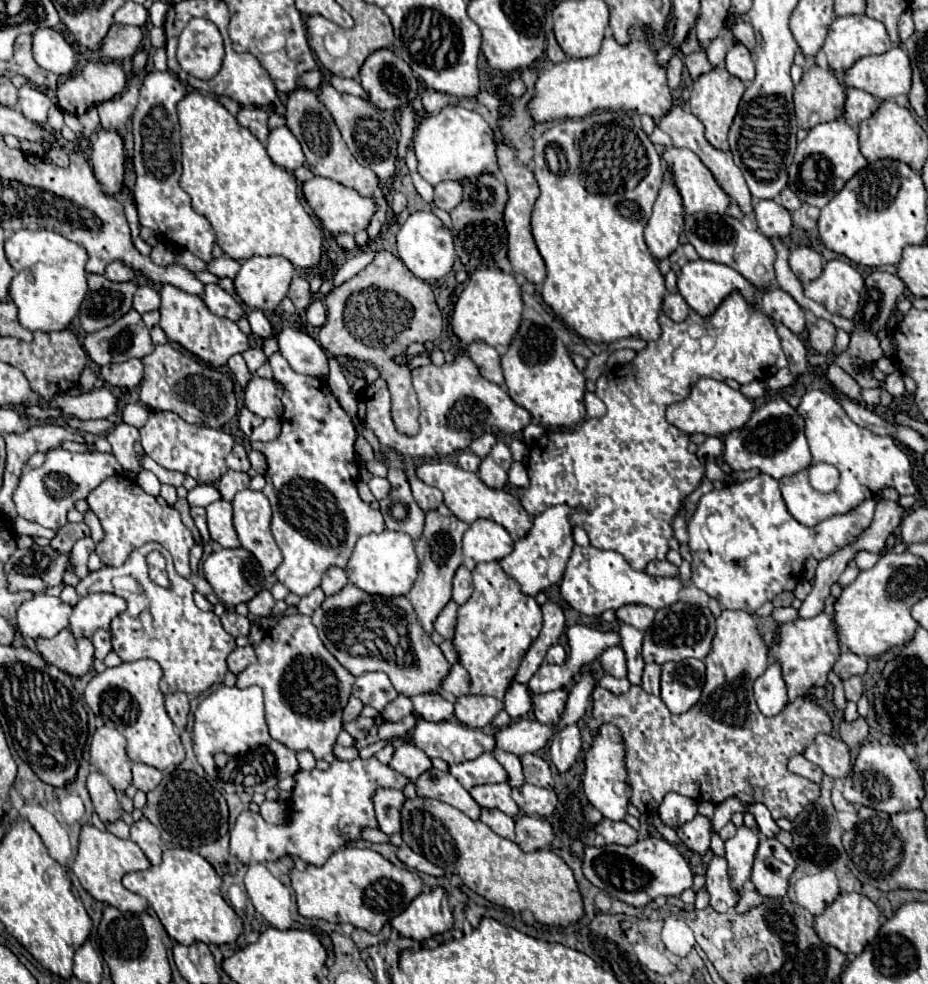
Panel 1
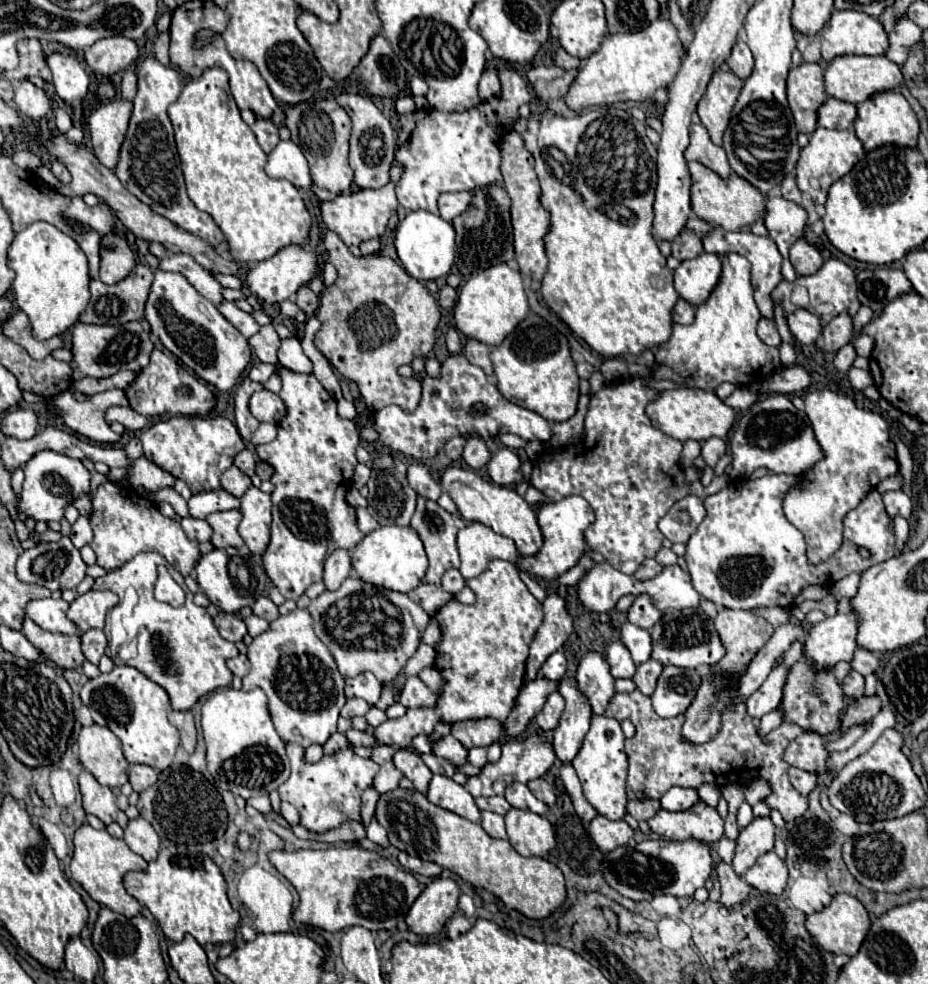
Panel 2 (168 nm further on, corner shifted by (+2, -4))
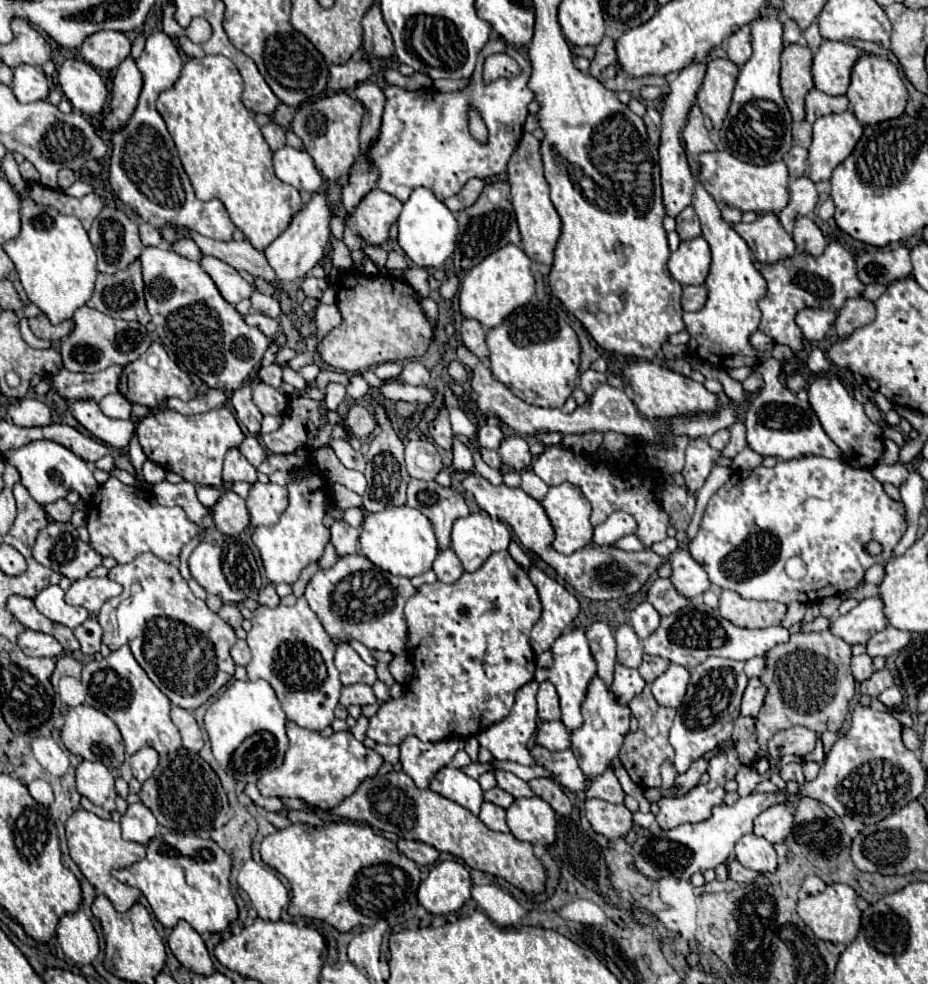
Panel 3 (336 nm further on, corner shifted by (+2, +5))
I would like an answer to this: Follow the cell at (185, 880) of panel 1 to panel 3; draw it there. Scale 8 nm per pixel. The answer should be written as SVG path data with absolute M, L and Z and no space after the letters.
M172 831L150 839L144 859L114 869L112 875L122 883L140 889L164 927L174 927L174 923L186 919L198 933L220 933L238 917L238 907L228 883L230 867L230 855L212 839Z

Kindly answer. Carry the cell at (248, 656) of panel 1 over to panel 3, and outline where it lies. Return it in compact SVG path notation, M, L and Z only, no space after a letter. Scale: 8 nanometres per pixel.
M238 639L234 643L234 647L230 649L230 655L232 655L236 665L248 665L250 663L250 649L248 649L246 641L242 641L242 639Z

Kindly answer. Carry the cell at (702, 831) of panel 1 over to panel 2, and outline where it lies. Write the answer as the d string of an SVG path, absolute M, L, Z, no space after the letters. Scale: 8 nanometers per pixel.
M696 802L686 812L668 812L658 810L650 820L650 828L654 834L666 840L688 840L696 838L704 844L714 844L722 838L722 818L716 808L706 806L704 802Z

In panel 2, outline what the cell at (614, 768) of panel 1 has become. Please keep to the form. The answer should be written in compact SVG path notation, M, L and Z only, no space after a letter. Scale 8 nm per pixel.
M592 716L590 730L582 742L580 752L572 760L574 770L582 782L584 796L594 806L594 810L608 820L622 820L626 816L626 776L628 776L628 756L624 752L624 734L620 722L606 716Z

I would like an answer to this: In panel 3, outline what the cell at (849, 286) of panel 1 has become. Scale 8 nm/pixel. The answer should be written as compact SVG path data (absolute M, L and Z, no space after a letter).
M830 243L820 257L810 257L808 253L796 253L776 263L760 263L760 273L768 283L768 293L760 301L762 321L758 331L768 335L778 345L788 345L794 353L804 349L802 331L794 321L800 309L820 307L838 313L846 299L860 297L864 293L864 283L858 279L856 261L852 253L848 253L840 243Z

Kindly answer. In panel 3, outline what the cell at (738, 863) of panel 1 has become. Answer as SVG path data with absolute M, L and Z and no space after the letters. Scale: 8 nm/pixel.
M770 807L770 811L764 811L754 821L754 833L768 839L770 843L782 843L792 831L792 821L794 817L790 807Z

